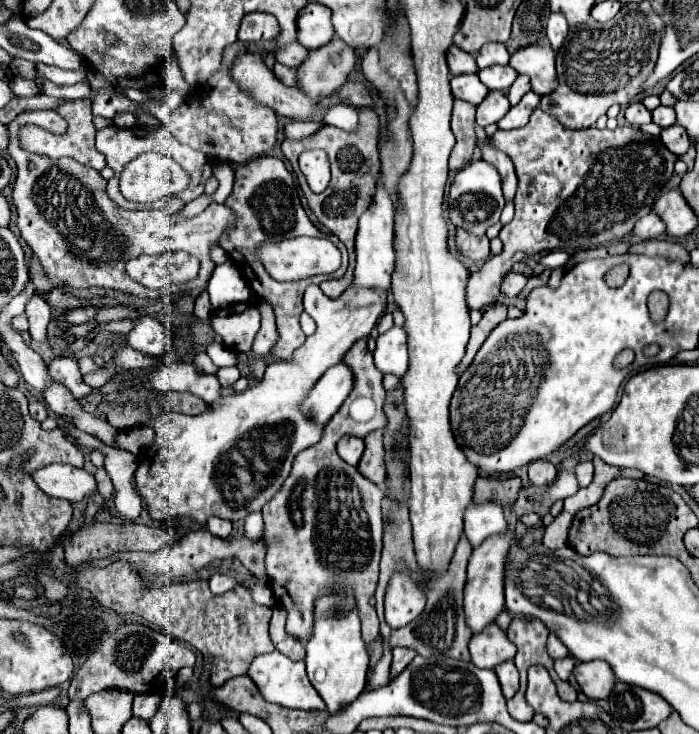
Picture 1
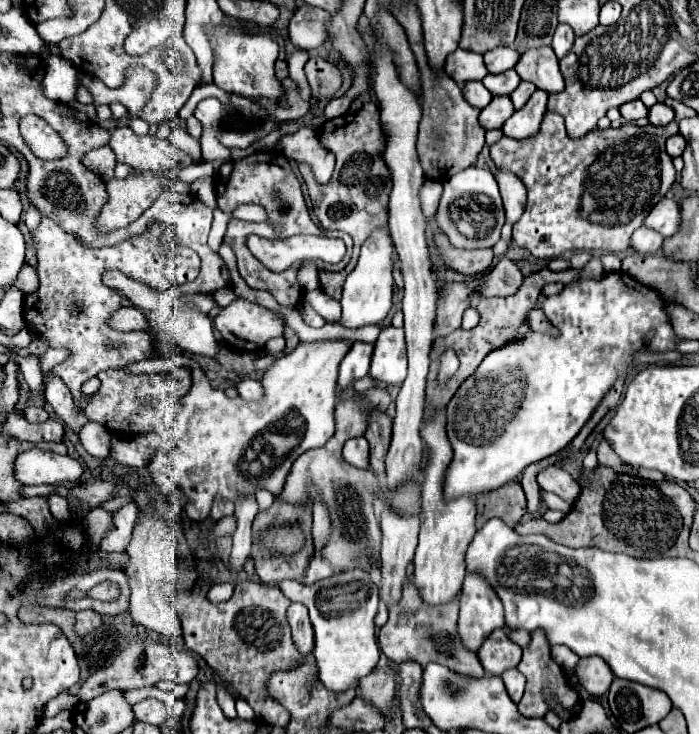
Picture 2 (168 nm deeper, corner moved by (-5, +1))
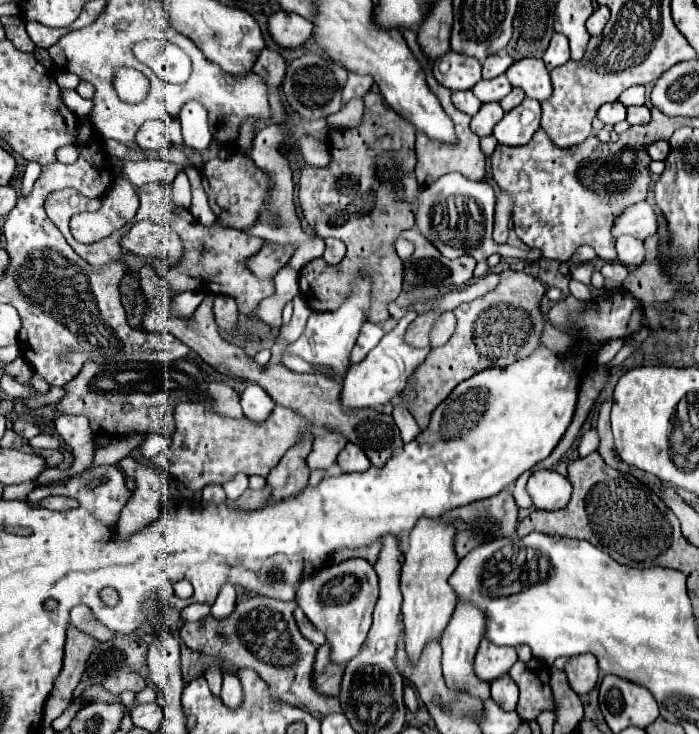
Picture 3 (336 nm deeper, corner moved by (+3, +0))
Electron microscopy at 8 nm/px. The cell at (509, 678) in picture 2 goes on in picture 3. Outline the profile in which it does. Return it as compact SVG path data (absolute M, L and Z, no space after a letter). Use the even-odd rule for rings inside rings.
M502 676L492 682L492 700L506 712L516 708L518 702L518 686L510 676Z

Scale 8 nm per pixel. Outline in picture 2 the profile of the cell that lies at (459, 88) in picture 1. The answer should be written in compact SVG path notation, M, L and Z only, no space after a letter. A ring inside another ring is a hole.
M466 81L462 85L462 93L466 101L478 109L484 109L492 101L492 93L482 85L482 81Z

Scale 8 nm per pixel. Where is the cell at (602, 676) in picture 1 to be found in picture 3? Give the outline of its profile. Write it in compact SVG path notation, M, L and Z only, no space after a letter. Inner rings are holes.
M578 654L578 656L572 656L566 662L564 672L568 676L570 686L580 696L588 694L596 686L596 680L598 680L598 664L596 664L594 654Z

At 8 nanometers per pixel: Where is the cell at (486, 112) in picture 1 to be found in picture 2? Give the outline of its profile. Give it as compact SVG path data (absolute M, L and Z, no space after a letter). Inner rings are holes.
M496 95L490 101L490 105L486 105L480 111L480 125L484 129L500 129L512 113L514 113L514 105L512 105L510 97L498 97Z

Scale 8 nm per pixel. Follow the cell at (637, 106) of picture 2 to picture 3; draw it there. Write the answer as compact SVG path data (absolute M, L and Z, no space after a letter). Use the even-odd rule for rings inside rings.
M620 102L604 104L604 106L598 110L596 118L598 118L598 120L602 120L604 124L614 126L614 124L618 124L618 122L622 122L622 120L626 118L626 106L624 106L624 104L620 104Z

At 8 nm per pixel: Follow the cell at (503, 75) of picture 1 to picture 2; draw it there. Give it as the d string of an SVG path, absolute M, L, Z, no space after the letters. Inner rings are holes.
M510 69L506 73L498 73L498 75L486 75L484 77L484 87L492 93L492 95L510 95L518 83L520 83L520 75Z

